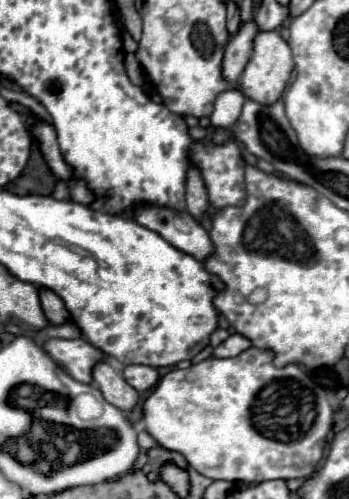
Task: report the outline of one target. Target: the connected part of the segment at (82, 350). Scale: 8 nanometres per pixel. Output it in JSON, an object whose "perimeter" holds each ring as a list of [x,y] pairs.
{"perimeter":[[[51,338],[43,344],[43,350],[61,366],[65,368],[77,382],[91,382],[91,368],[103,360],[103,352],[91,346],[87,340],[65,340],[65,338]]]}

